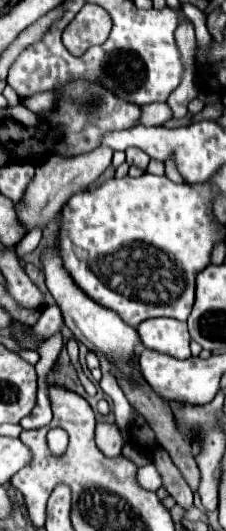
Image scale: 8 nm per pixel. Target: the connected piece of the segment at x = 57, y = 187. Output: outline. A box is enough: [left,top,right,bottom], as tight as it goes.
[17,145,113,231]

